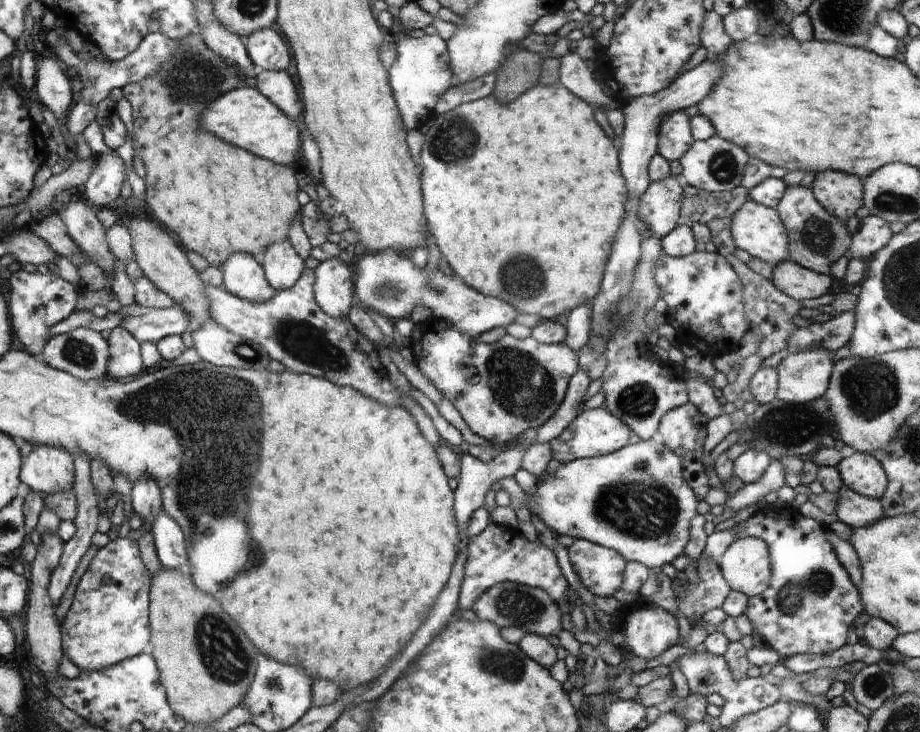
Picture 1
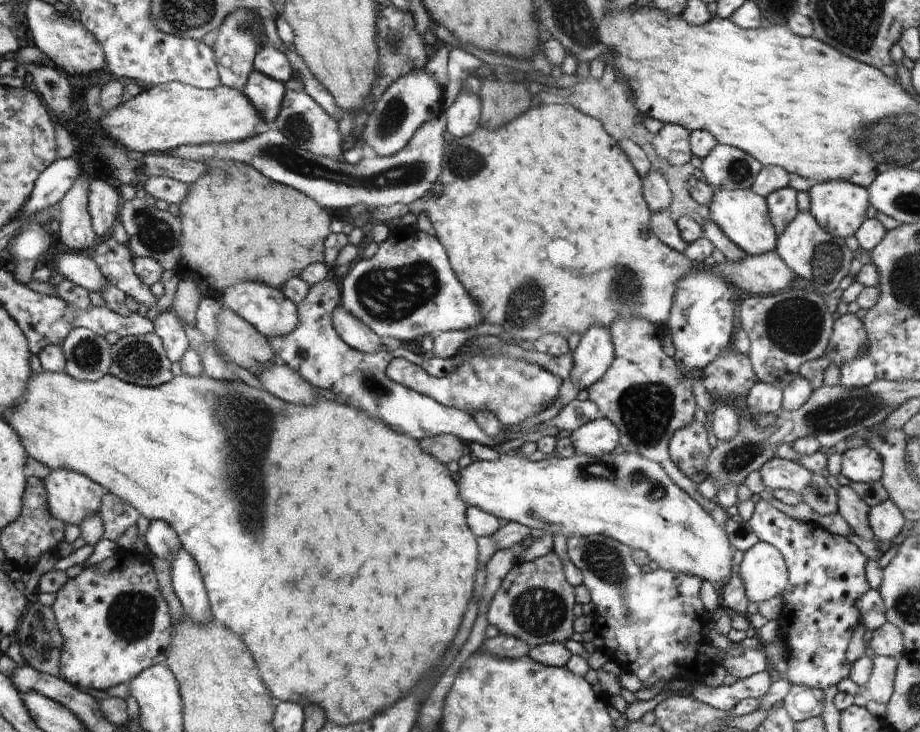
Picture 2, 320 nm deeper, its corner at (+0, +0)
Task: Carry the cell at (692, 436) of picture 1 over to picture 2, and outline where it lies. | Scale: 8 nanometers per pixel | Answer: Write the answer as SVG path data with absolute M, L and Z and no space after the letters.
M692 421L678 429L669 440L671 459L697 485L707 478L706 459L711 453L707 425Z

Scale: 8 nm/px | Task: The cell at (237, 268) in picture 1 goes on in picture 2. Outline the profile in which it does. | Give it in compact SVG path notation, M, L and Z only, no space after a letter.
M256 281L242 282L226 292L223 300L224 309L229 309L248 324L251 324L265 337L281 337L289 335L299 326L297 305L285 296L281 289Z

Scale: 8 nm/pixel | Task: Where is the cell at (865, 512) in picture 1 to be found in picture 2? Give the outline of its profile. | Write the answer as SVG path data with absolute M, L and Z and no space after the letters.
M885 500L868 508L868 524L874 533L874 539L895 541L898 533L904 528L904 516L892 500Z

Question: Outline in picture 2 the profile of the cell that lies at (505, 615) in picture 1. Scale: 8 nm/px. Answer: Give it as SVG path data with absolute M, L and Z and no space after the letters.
M554 550L540 558L517 561L489 603L487 620L504 633L522 640L530 648L544 643L565 643L574 628L574 588L564 578L564 564Z

